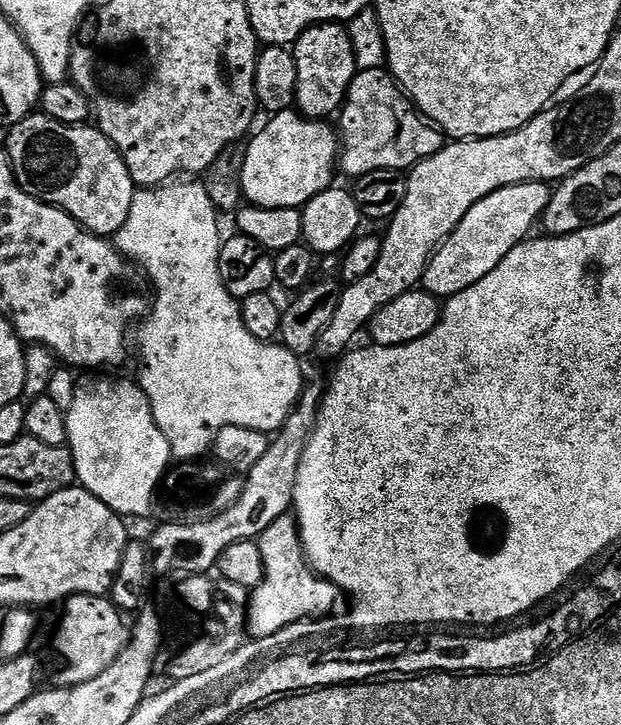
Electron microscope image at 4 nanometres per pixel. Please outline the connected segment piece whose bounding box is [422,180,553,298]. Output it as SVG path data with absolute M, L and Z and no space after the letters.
M531 180L525 184L511 184L502 190L494 190L494 194L474 202L474 206L466 210L466 218L458 222L458 226L442 241L429 260L422 281L423 291L437 298L447 298L454 294L462 294L462 290L474 286L474 282L482 282L482 278L486 278L486 274L490 274L490 270L494 270L494 266L498 266L498 262L502 262L502 258L506 258L506 254L510 254L514 246L533 235L532 227L541 223L552 193L553 189L547 183Z

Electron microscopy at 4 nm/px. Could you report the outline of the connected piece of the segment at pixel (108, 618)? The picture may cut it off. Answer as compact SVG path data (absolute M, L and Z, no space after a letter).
M70 596L67 600L63 601L62 609L63 608L64 617L61 618L60 629L58 629L56 632L56 652L62 659L65 660L66 663L68 663L68 665L66 665L65 668L57 674L55 683L61 688L73 688L74 686L78 686L80 684L83 686L88 686L88 683L90 683L91 680L98 679L108 667L113 667L113 665L117 663L119 655L122 654L124 648L128 645L128 641L130 639L130 628L128 624L127 626L124 625L124 619L126 619L125 613L117 608L108 596Z

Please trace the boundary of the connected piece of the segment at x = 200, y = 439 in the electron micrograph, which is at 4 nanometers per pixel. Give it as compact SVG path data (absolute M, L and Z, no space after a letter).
M172 182L167 186L157 186L154 188L145 188L143 190L137 191L134 202L130 206L130 214L126 218L126 222L122 226L122 230L118 230L114 237L114 243L120 255L127 258L133 265L139 266L146 273L147 279L150 281L151 287L152 284L156 287L156 296L154 292L154 303L150 308L150 315L139 325L140 328L140 352L144 355L144 369L140 372L140 377L138 377L138 383L140 389L145 392L148 396L148 401L152 407L152 413L154 414L154 422L158 422L158 430L162 430L162 434L166 434L166 442L170 442L170 450L172 451L172 459L176 462L196 462L201 458L200 455L204 451L211 449L216 440L216 435L223 427L226 426L238 426L238 427L249 427L250 430L256 430L260 432L265 432L267 434L274 434L274 432L280 432L283 429L286 418L296 409L296 403L300 400L300 396L304 393L306 387L306 381L304 381L304 368L302 365L301 357L294 355L290 349L285 348L283 343L280 342L269 342L267 340L259 340L254 338L254 334L250 334L250 330L246 330L246 322L242 322L242 314L240 313L240 301L236 297L231 296L230 293L226 290L226 286L222 282L222 274L220 273L220 245L222 243L222 235L220 236L220 224L216 221L218 218L218 211L215 205L212 204L210 196L207 193L207 190L204 189L203 183L197 182L197 184L176 184L180 182Z

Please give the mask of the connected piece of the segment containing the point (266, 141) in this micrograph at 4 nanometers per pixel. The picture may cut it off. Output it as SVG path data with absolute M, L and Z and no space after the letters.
M296 110L275 113L269 120L272 121L260 133L257 131L244 149L243 199L258 208L303 209L319 192L333 187L332 175L337 175L340 157L337 129L324 120L309 120Z

